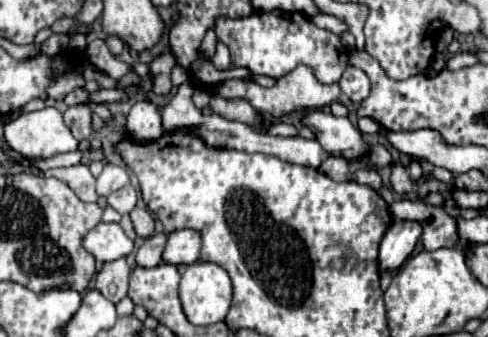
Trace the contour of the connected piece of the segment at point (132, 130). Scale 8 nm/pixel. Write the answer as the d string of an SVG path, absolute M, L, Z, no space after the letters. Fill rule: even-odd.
M142 100L136 102L126 118L126 130L130 136L134 136L140 142L150 142L162 136L162 118L160 118L160 106Z

